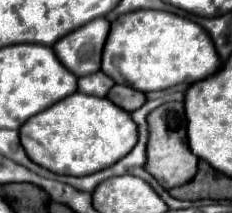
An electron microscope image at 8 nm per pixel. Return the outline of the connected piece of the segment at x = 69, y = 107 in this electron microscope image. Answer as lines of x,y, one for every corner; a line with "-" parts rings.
75,92
49,106
49,110
29,118
29,122
19,128
19,138
35,164
55,174
85,176
103,170
117,162
117,158
129,154
137,144
137,124
131,120
129,112
113,106
107,98

